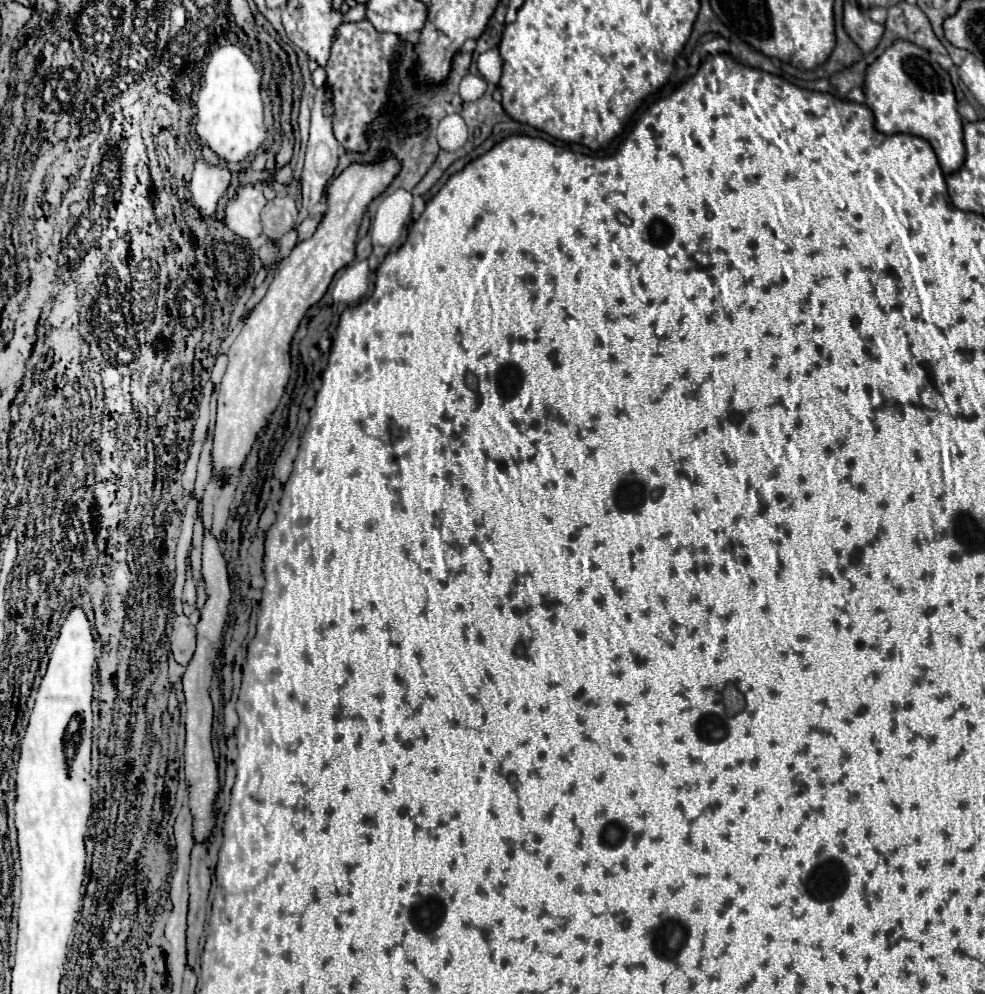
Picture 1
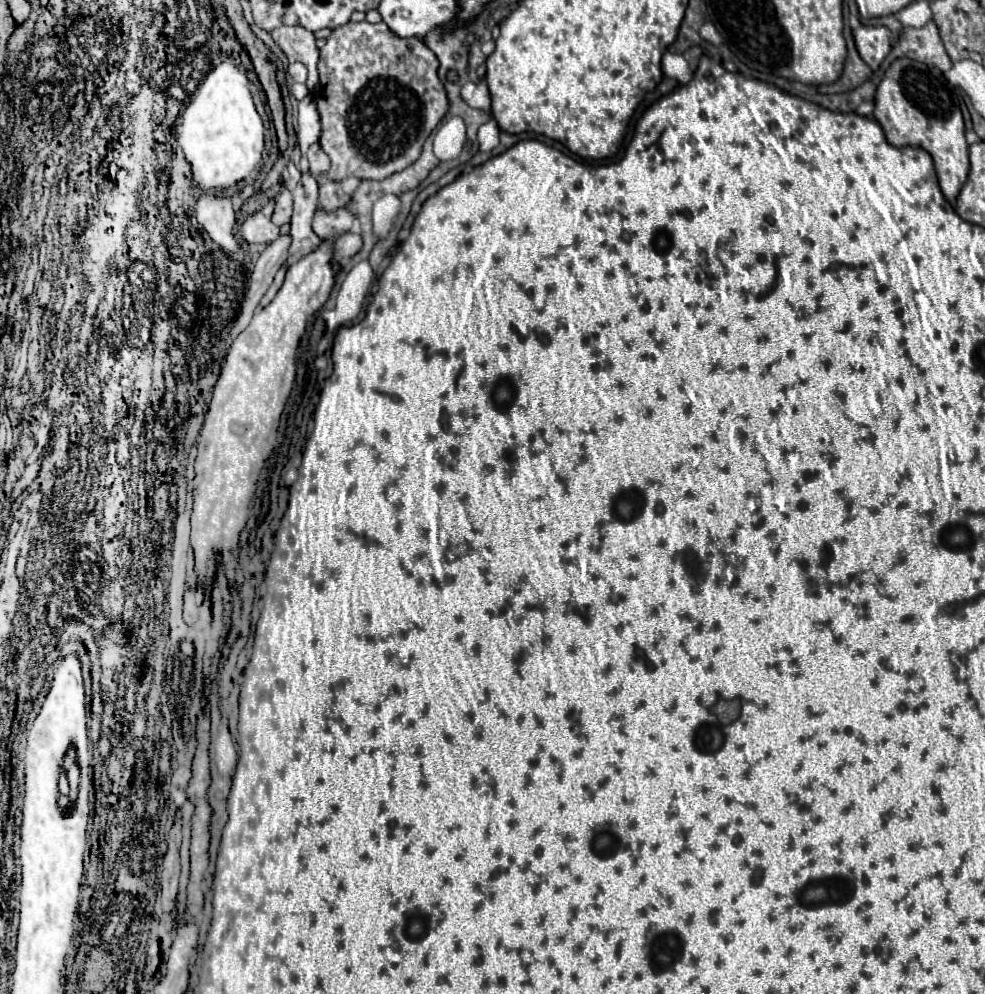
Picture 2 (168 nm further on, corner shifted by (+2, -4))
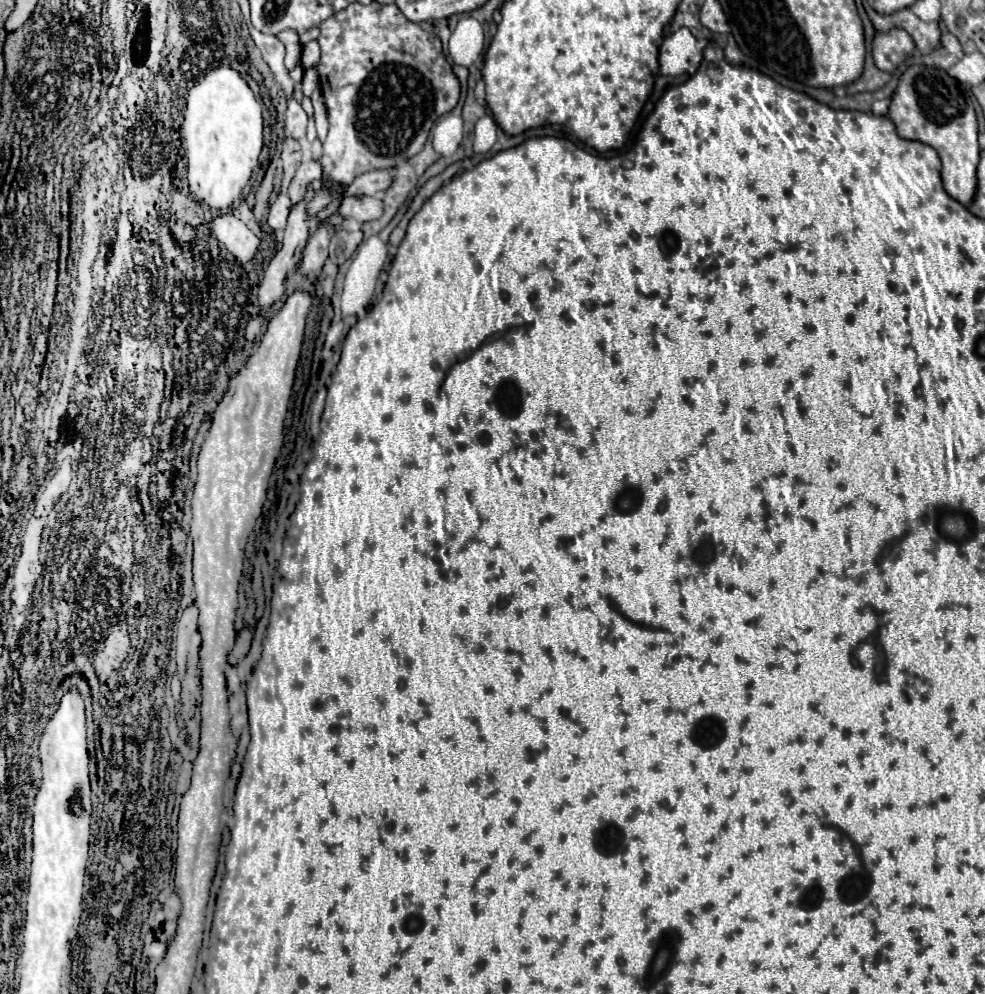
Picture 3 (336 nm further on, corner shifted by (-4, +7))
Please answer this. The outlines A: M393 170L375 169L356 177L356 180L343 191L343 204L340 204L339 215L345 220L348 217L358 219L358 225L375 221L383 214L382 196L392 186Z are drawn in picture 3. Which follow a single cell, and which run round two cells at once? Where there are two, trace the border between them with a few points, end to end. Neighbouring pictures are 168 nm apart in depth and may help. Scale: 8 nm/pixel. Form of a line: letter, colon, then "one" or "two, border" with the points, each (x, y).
A: two, border (343, 196), (366, 194), (381, 197)

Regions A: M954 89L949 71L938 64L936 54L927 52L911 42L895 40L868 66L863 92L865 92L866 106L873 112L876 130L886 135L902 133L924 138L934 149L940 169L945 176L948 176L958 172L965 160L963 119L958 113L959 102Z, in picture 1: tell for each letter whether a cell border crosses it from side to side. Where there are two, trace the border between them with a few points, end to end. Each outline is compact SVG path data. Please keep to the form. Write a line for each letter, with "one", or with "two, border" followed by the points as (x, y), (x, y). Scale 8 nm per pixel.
A: one

